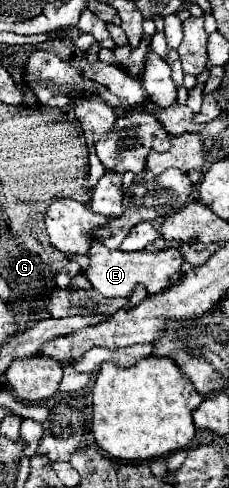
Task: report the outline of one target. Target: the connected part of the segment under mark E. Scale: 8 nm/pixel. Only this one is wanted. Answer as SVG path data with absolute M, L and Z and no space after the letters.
M94 241L88 259L90 259L90 269L84 271L84 275L94 285L94 289L98 289L104 297L130 297L138 285L142 285L148 295L156 295L168 289L168 285L184 273L184 255L178 249L166 249L160 253L158 251L124 253L124 251L106 249L100 241Z

